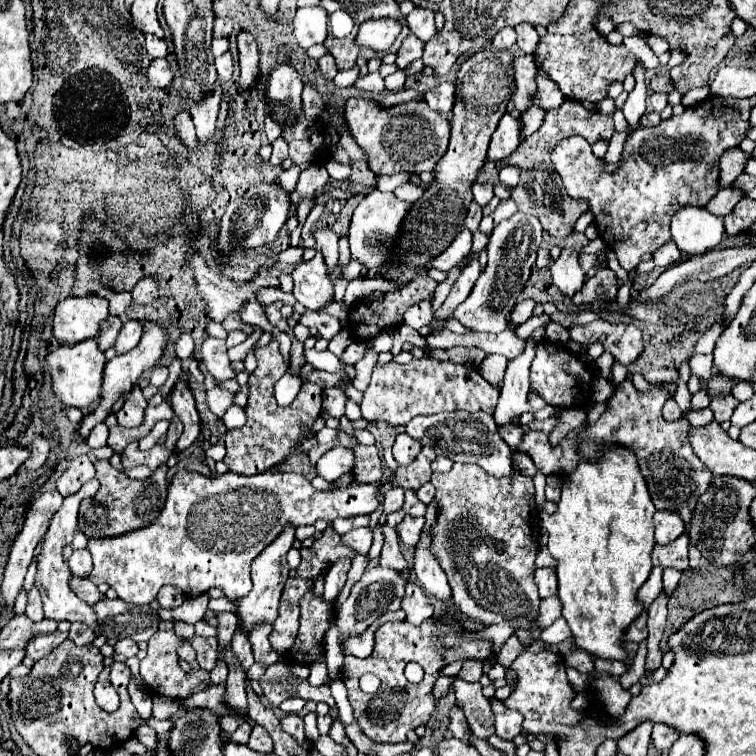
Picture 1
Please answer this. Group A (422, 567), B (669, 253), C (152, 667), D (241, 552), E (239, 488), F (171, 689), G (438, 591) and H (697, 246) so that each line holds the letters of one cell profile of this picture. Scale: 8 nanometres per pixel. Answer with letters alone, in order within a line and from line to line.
A G
B
C F
D E
H

